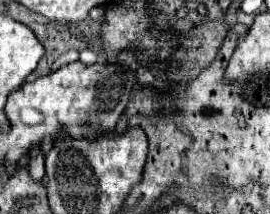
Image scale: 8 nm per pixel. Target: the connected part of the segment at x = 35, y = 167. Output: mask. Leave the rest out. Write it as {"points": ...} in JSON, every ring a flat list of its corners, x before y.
{"points":[[37,151,35,157,29,161,29,171,35,181,41,181,45,177,45,157,41,151]]}

